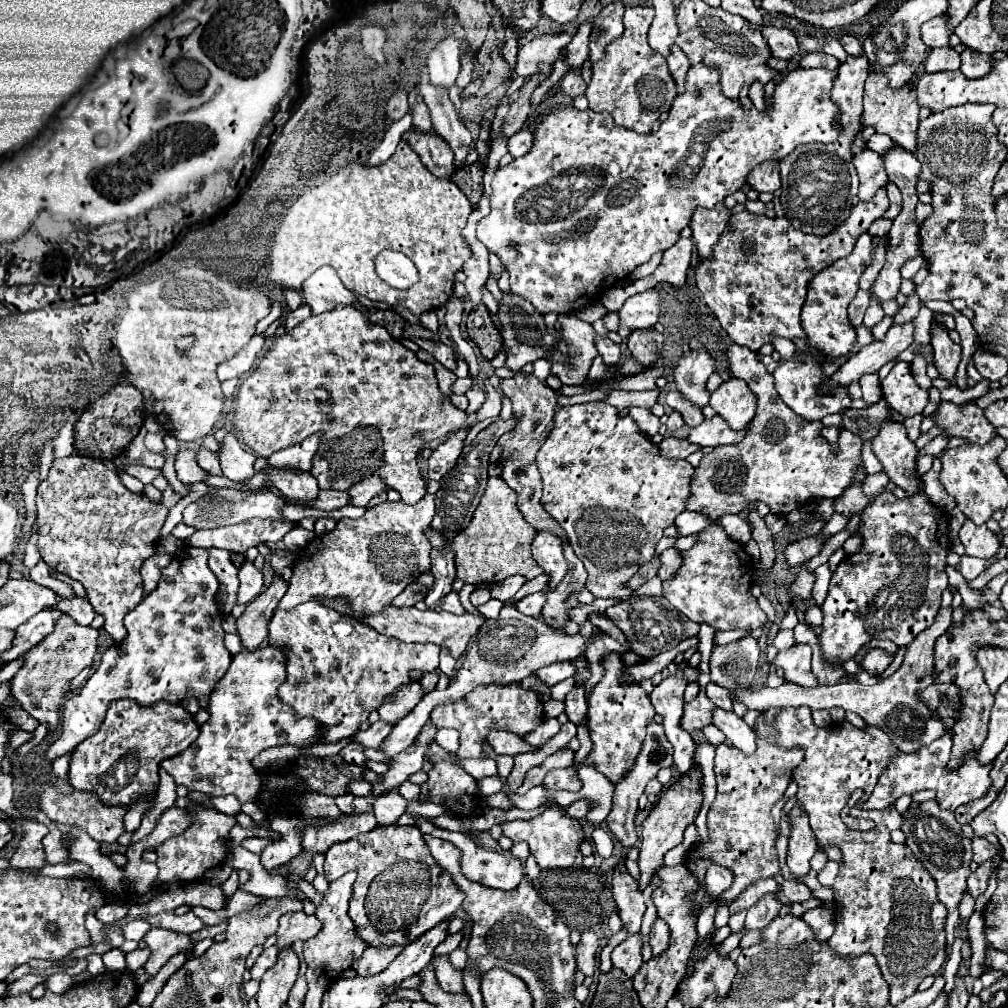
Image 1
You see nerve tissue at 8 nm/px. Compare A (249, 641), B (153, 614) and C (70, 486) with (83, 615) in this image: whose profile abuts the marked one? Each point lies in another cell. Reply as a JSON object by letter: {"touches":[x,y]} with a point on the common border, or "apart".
{"A":"apart","B":"apart","C":{"touches":[92,606]}}

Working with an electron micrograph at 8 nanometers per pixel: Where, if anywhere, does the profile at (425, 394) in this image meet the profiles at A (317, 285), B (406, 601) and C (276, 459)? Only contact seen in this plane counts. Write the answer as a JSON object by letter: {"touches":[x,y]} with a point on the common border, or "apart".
{"A":{"touches":[333,308]},"B":"apart","C":{"touches":[301,442]}}

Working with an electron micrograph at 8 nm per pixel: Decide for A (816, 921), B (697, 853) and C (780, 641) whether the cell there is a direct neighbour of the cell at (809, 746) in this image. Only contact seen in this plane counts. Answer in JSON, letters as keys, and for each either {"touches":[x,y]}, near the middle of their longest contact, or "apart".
{"A":{"touches":[834,926]},"B":{"touches":[784,749]},"C":"apart"}

